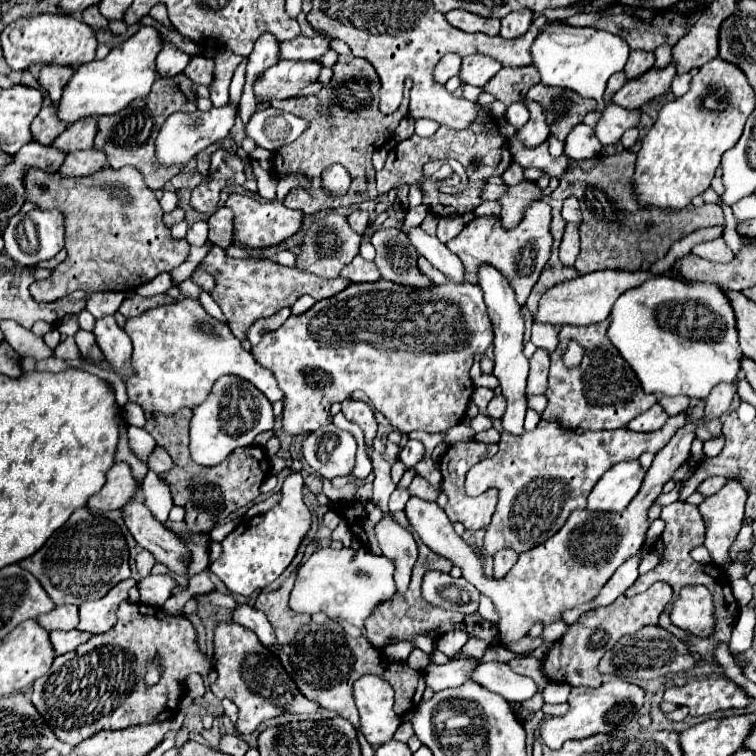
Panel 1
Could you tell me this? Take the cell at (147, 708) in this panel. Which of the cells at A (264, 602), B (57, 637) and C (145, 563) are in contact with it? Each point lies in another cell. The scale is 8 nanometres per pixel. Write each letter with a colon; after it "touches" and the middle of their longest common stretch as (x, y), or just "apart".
A: apart
B: touches (73, 649)
C: apart

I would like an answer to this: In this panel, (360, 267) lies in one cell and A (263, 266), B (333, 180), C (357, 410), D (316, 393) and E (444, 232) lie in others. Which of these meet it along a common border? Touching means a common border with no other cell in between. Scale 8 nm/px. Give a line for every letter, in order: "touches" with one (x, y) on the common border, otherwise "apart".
A: touches (345, 279)
B: apart
C: apart
D: touches (366, 281)
E: apart

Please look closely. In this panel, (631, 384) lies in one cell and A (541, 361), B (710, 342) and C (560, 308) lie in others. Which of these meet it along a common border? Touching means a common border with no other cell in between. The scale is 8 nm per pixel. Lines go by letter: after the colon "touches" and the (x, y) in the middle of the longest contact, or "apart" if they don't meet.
A: touches (548, 374)
B: touches (627, 362)
C: touches (583, 325)

